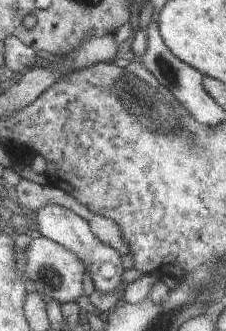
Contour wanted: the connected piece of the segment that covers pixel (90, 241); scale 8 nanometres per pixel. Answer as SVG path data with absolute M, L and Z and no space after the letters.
M47 205L41 207L36 213L38 218L35 220L38 228L37 233L62 244L65 248L78 255L86 269L89 270L95 288L99 292L117 294L119 298L117 302L122 301L126 284L123 283L122 279L125 269L121 264L121 254L101 239L98 239L91 232L89 223L69 209L59 205Z

